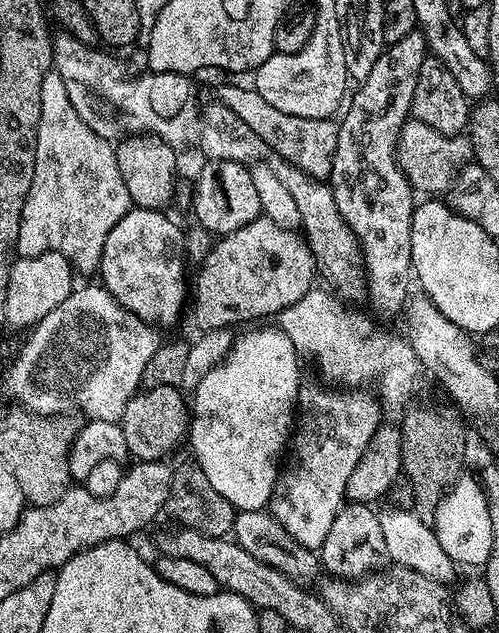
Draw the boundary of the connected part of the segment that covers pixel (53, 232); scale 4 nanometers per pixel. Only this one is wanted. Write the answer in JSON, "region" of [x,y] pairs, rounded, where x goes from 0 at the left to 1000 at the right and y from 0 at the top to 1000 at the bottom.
{"region":[[[108,114],[94,117],[90,126],[82,126],[82,196],[74,196],[74,267],[66,272],[66,297],[58,297],[58,310],[50,310],[50,329],[42,335],[42,367],[34,373],[36,406],[82,404],[90,398],[112,395],[116,401],[126,401],[140,411],[156,431],[160,427],[166,433],[188,434],[198,425],[210,378],[218,374],[218,367],[226,367],[226,354],[234,354],[234,348],[242,348],[242,341],[257,338],[263,330],[267,321],[259,310],[259,297],[251,297],[251,284],[242,284],[242,265],[234,265],[230,231],[216,220],[194,215],[194,209],[186,209],[186,202],[172,199],[162,183],[154,183],[138,158],[138,145],[130,145],[130,126],[122,126],[122,120]]]}

